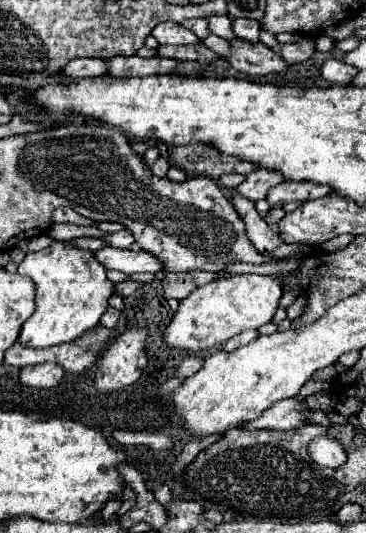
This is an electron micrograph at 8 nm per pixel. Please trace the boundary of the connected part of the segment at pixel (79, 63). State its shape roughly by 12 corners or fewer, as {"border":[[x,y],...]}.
{"border":[[74,58],[68,76],[104,76],[104,58]]}

